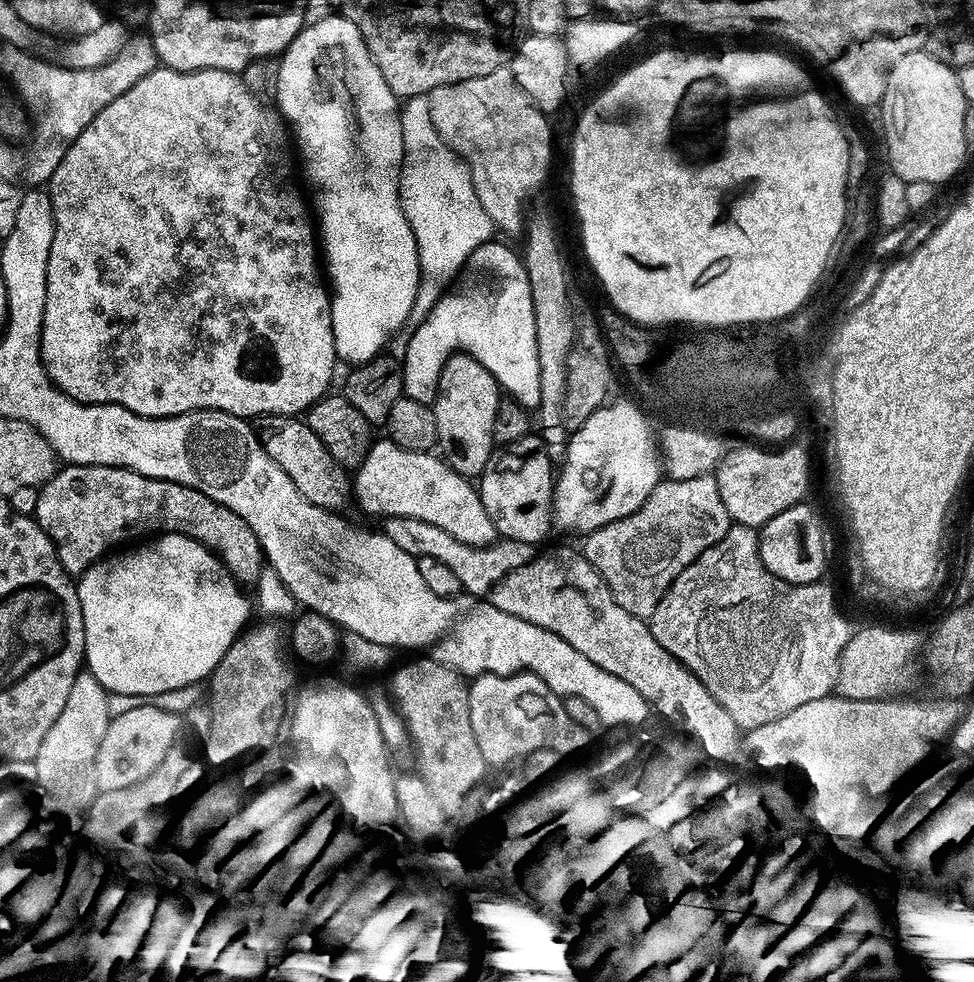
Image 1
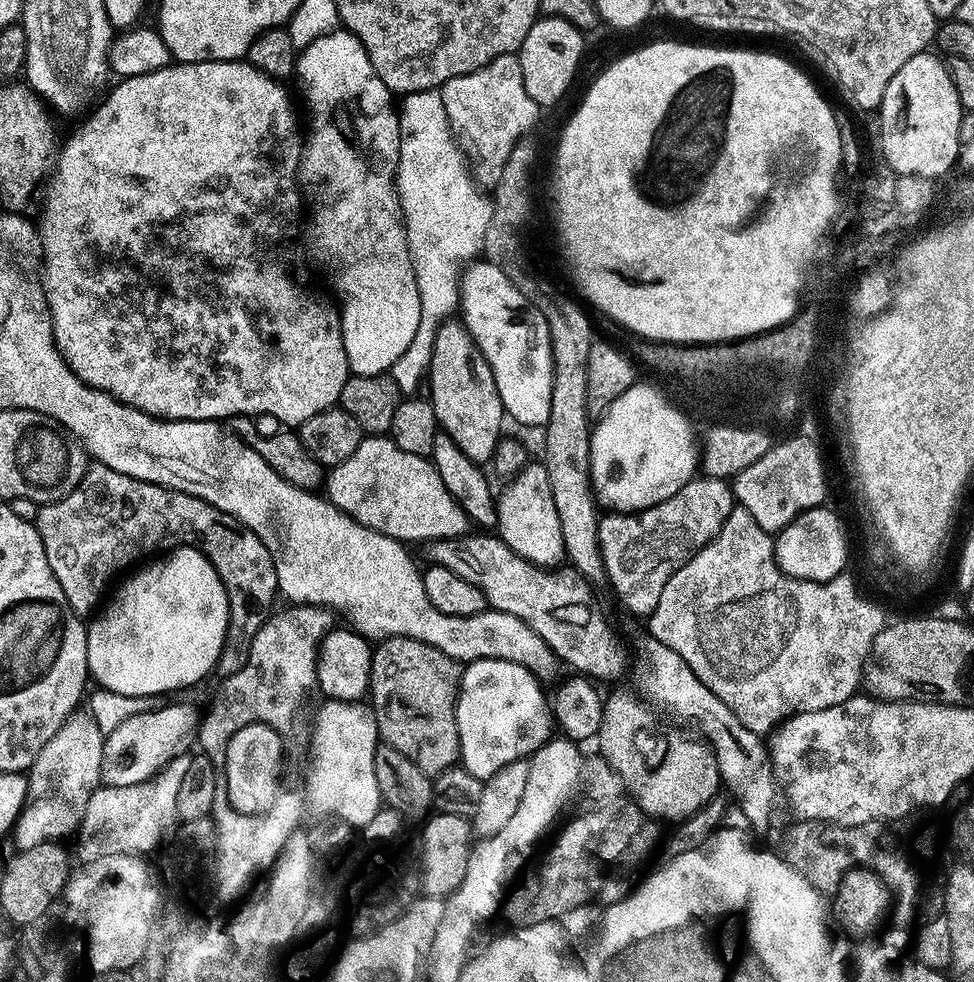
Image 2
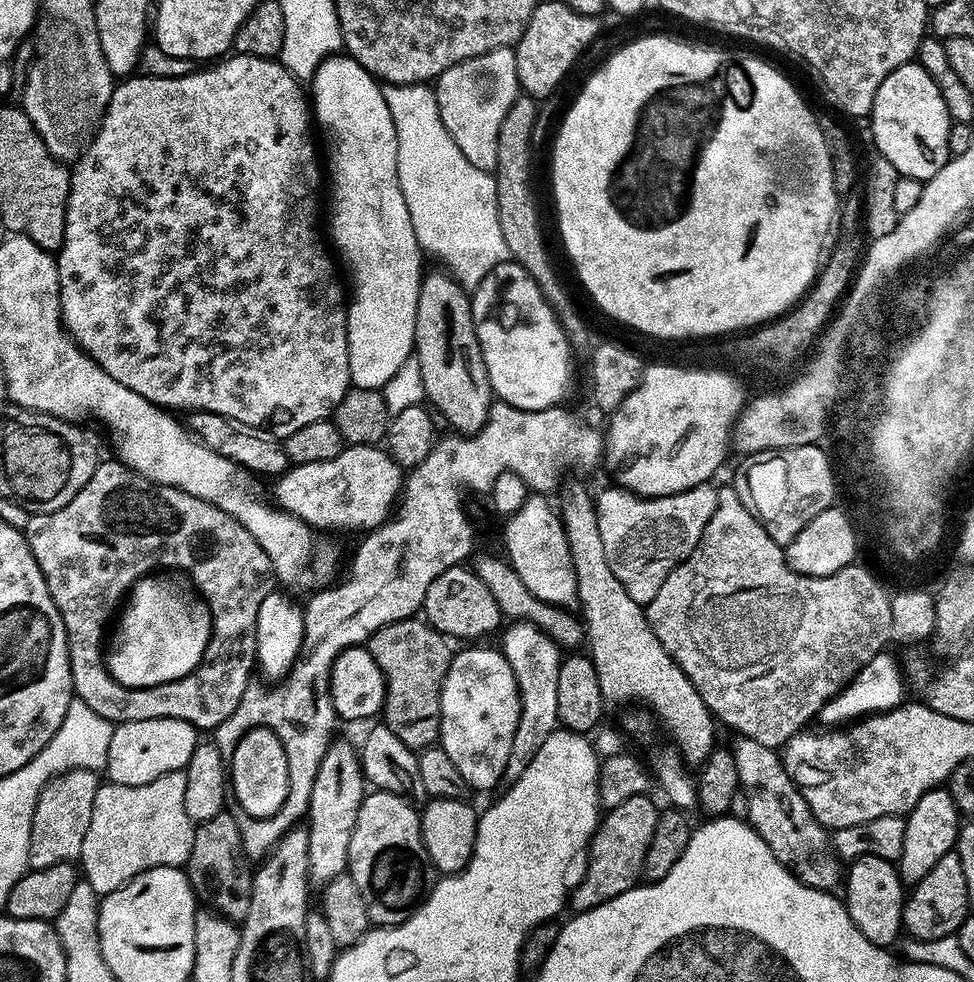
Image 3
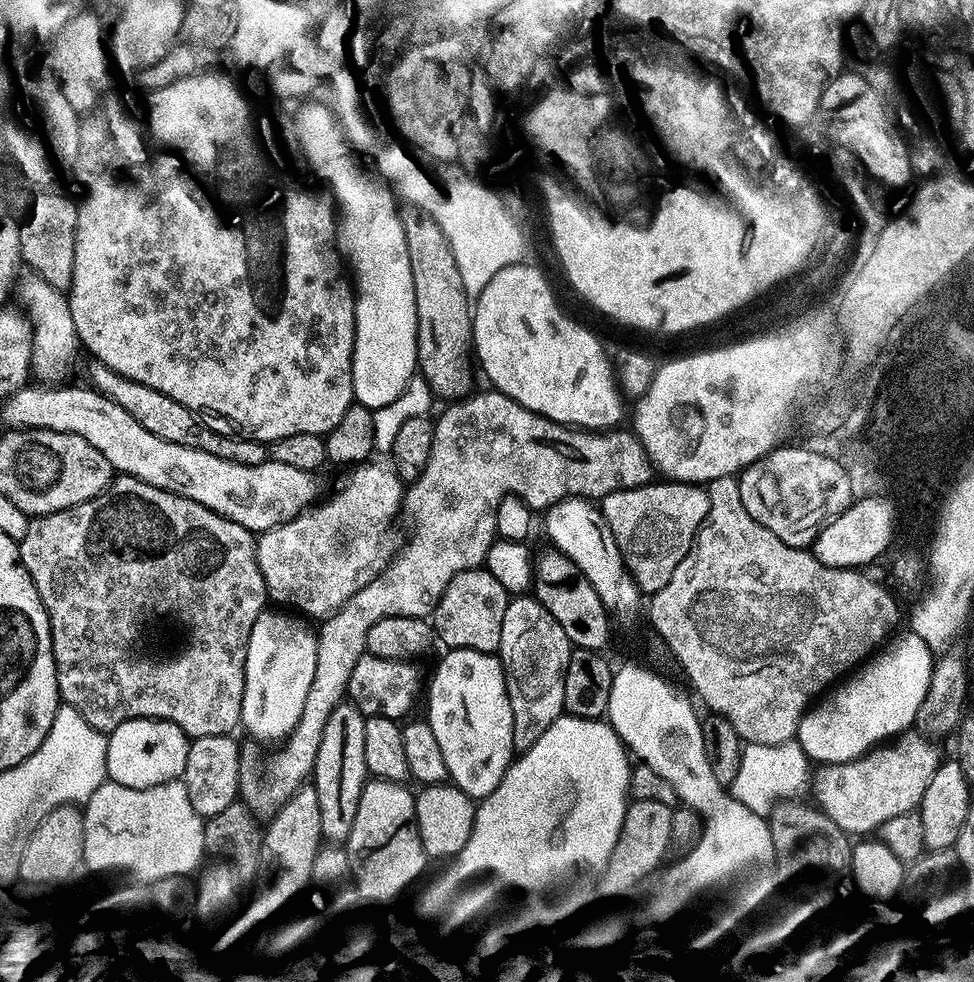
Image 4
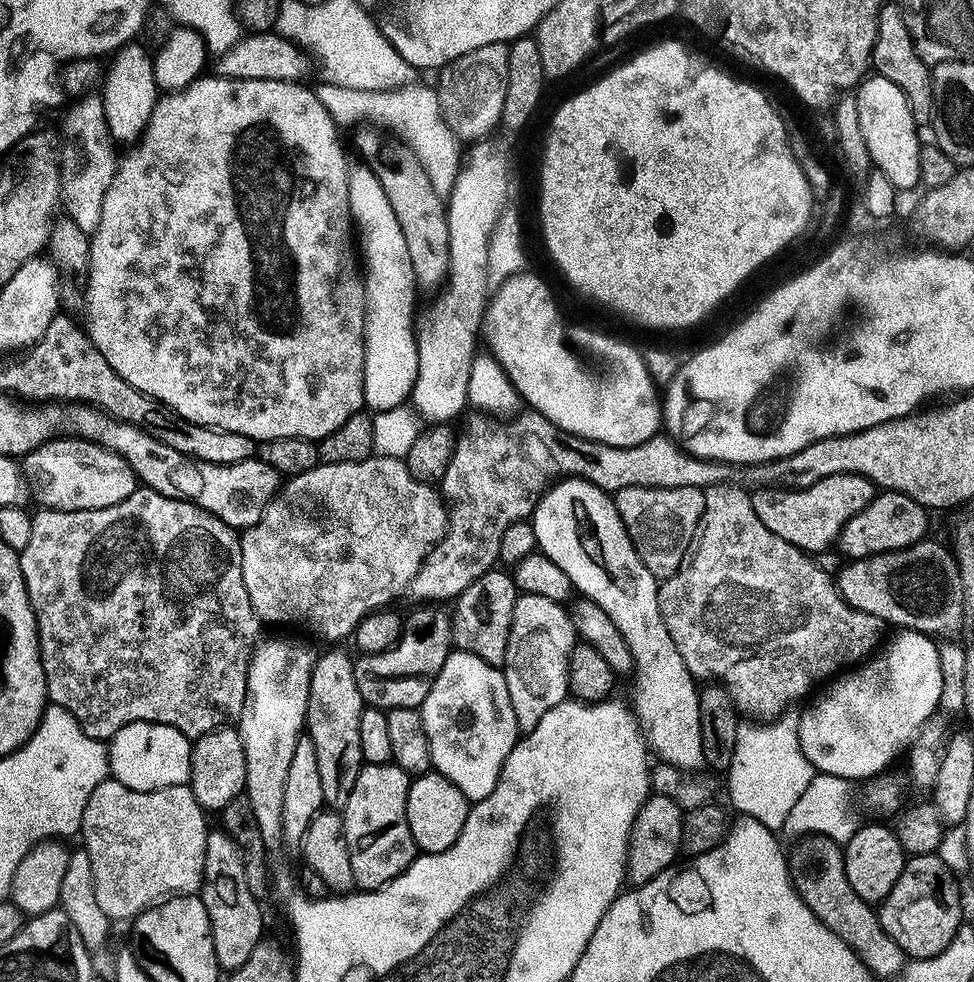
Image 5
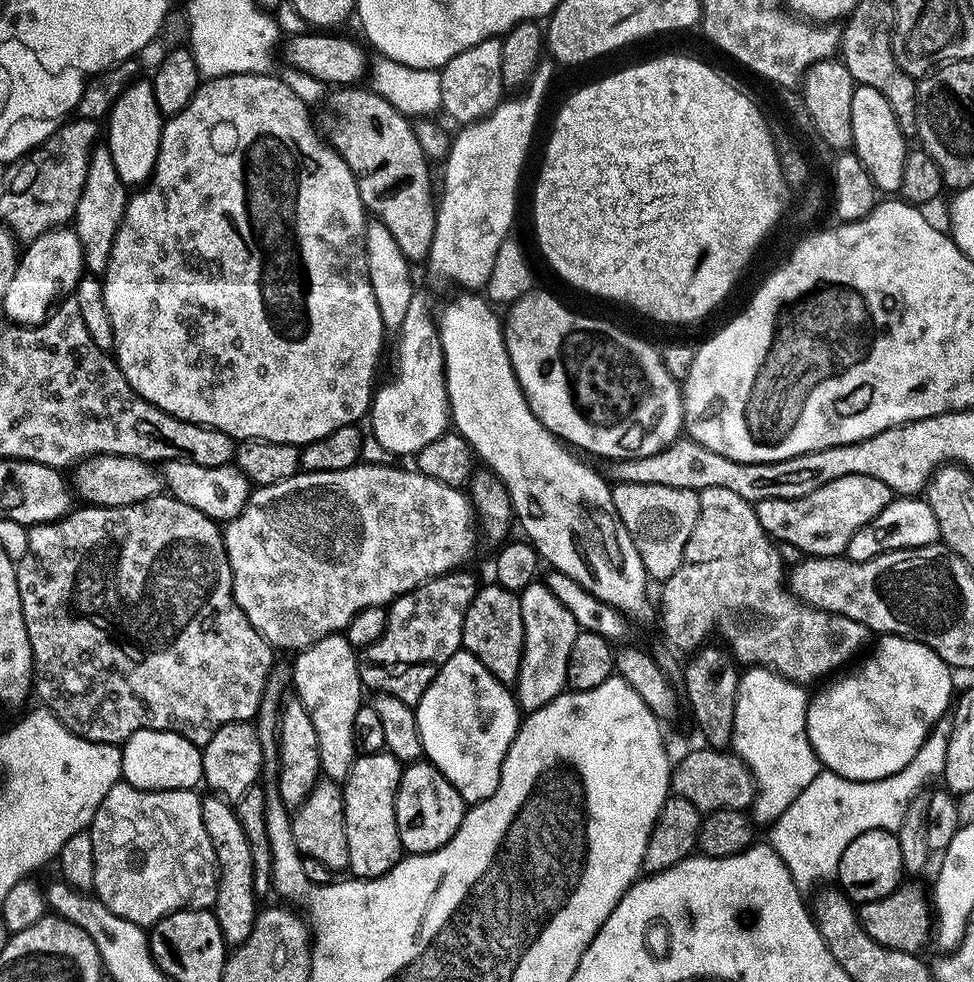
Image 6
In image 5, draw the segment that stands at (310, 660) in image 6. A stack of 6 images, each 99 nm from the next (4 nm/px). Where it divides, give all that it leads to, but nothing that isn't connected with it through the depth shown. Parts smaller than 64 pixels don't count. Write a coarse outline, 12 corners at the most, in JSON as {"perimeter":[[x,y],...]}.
{"perimeter":[[354,660],[312,665],[306,735],[325,805],[343,810],[365,762]]}

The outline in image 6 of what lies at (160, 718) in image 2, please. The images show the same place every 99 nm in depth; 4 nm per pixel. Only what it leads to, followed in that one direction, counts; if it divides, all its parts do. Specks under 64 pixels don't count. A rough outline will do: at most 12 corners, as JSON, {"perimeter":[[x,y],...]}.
{"perimeter":[[138,730],[120,748],[123,783],[195,789],[201,749],[176,732]]}

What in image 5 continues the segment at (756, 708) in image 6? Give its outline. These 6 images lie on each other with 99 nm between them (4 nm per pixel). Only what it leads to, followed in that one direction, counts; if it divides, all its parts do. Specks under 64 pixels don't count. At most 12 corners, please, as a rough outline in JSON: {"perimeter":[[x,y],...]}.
{"perimeter":[[798,720],[744,722],[726,773],[740,816],[783,829],[814,775]]}

